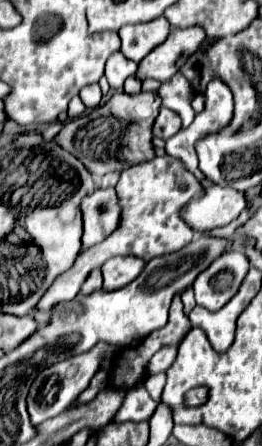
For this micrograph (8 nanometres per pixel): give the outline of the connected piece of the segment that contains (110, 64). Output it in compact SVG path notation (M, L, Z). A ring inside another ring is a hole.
M119 53L111 55L111 59L105 64L105 77L107 77L111 89L115 89L115 91L121 91L123 81L129 75L135 75L135 73L137 73L137 63L131 63L129 59L123 59L123 55L119 55Z

